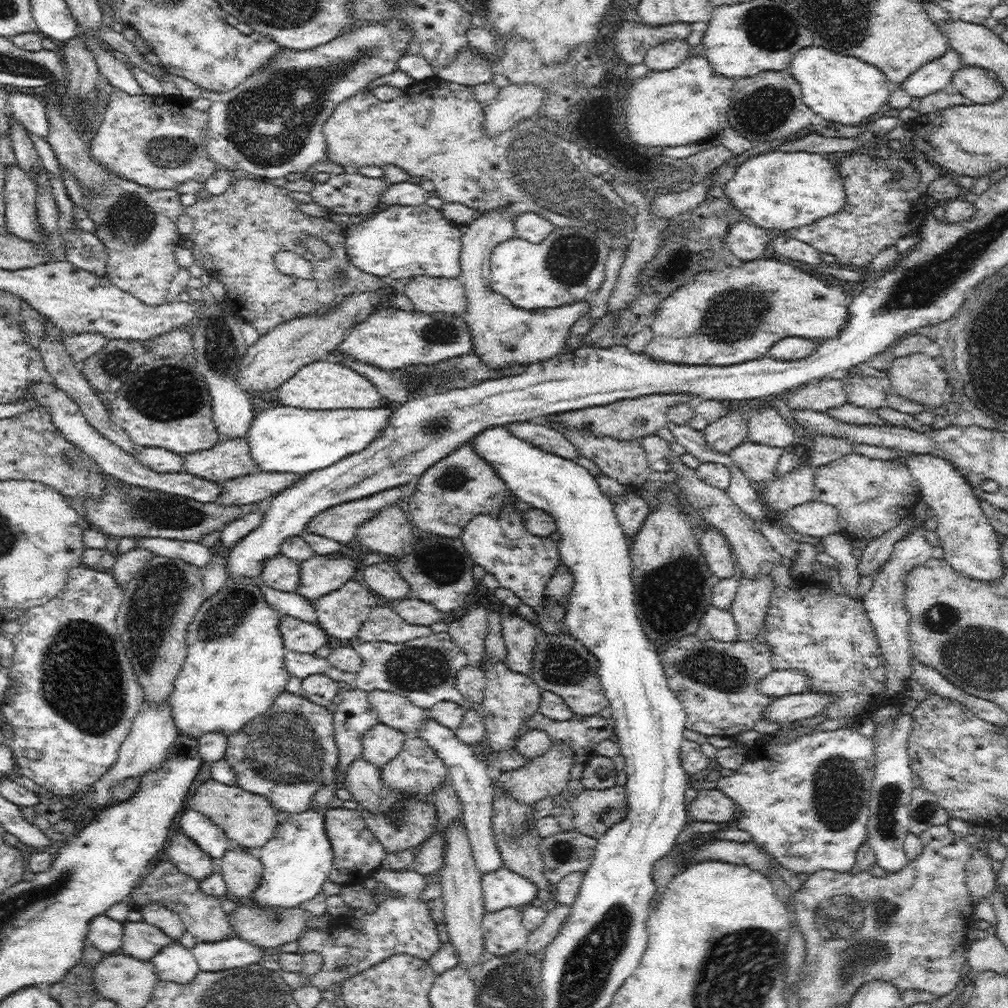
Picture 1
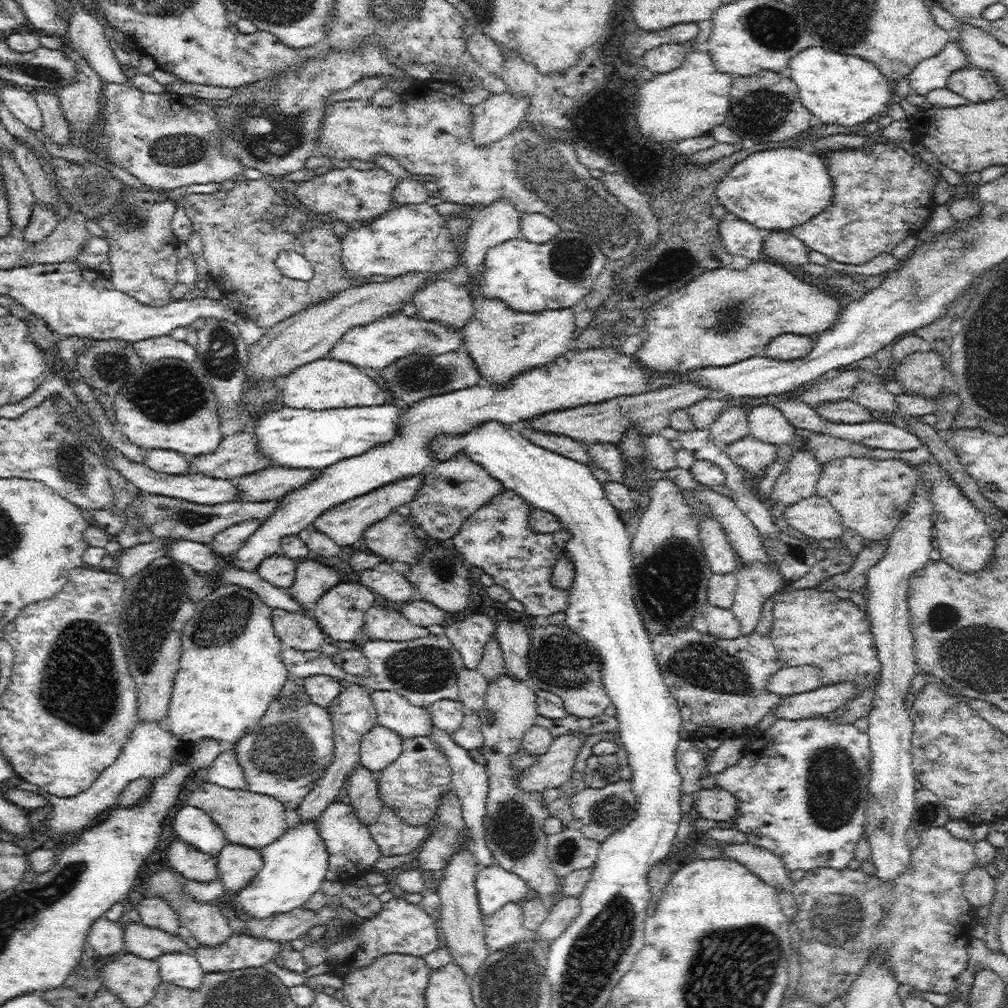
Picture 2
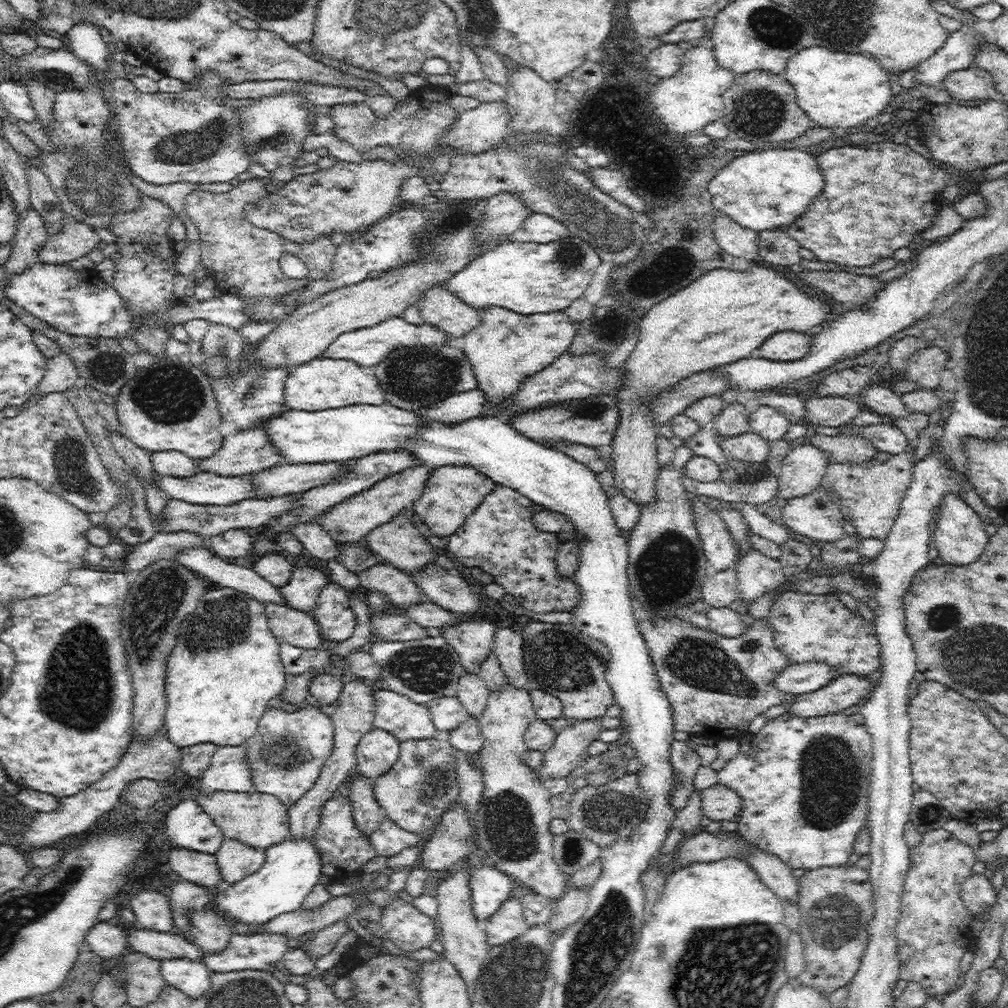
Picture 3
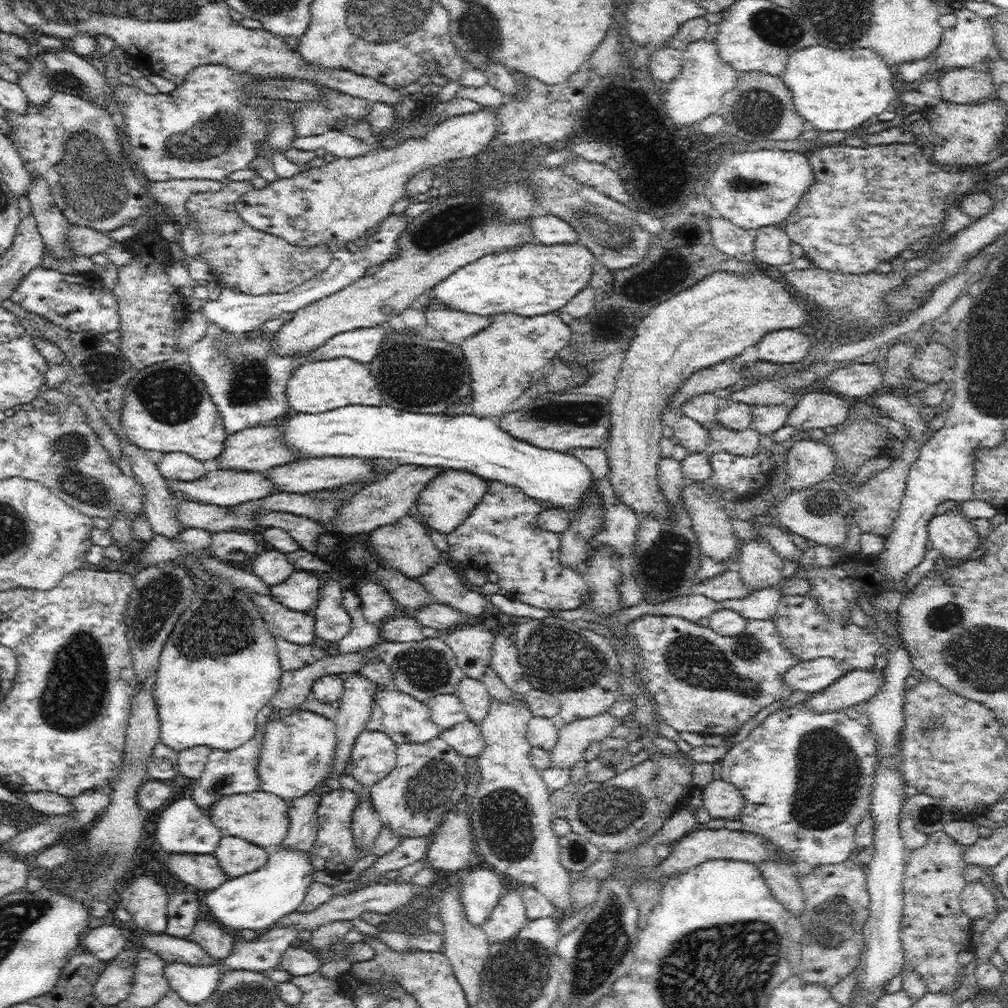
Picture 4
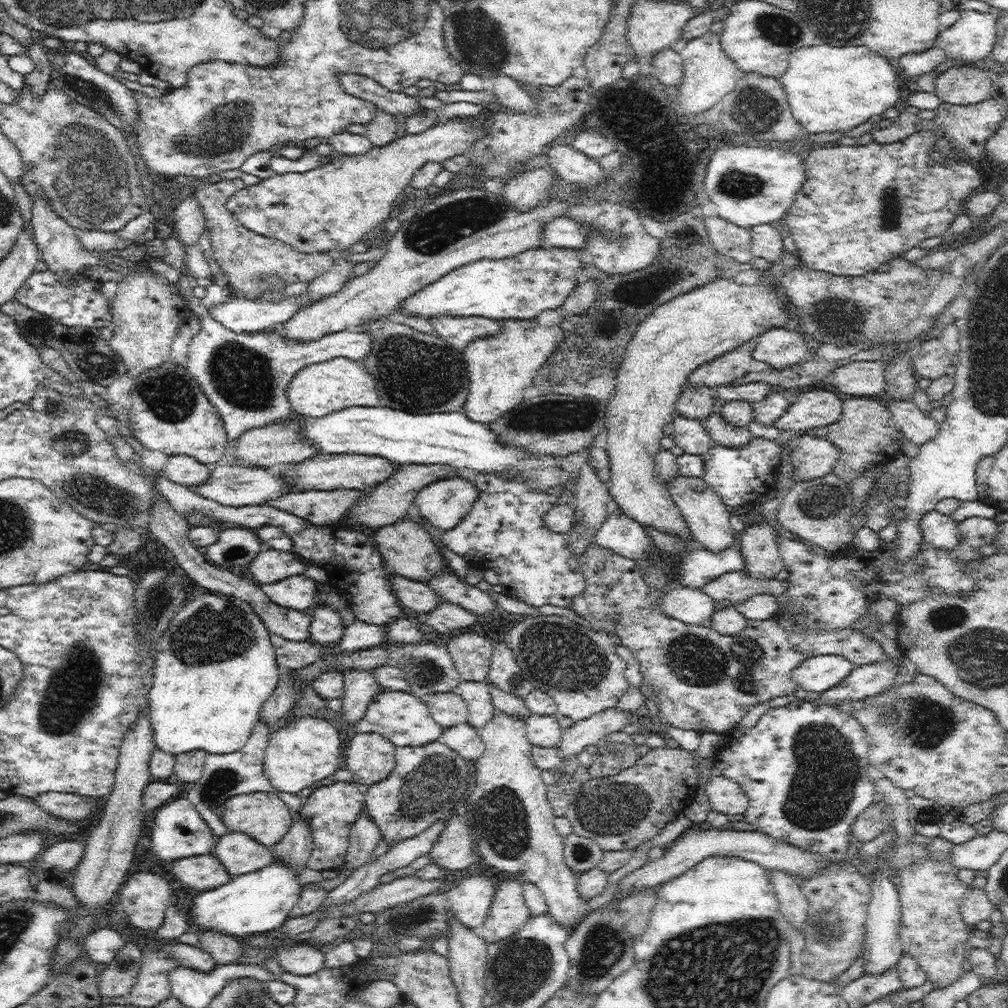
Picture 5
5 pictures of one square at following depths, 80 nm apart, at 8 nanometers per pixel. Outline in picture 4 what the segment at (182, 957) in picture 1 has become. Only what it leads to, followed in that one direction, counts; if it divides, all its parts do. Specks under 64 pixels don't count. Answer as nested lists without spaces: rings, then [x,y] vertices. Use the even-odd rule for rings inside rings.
[[[171,962],[164,969],[164,974],[171,990],[176,991],[188,1004],[197,1005],[205,1003],[211,997],[227,970],[217,962],[198,966]]]

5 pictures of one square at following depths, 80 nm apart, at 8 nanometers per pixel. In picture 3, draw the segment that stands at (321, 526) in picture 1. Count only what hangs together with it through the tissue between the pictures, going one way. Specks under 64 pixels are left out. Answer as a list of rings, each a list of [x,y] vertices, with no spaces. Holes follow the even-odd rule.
[[[422,464],[406,468],[406,470],[398,472],[398,474],[376,482],[374,486],[370,486],[360,494],[336,504],[332,509],[320,516],[318,521],[338,544],[358,542],[371,530],[381,524],[386,524],[394,516],[400,514],[402,510],[412,508],[422,496],[423,488],[426,486],[431,472],[432,470],[424,469]]]

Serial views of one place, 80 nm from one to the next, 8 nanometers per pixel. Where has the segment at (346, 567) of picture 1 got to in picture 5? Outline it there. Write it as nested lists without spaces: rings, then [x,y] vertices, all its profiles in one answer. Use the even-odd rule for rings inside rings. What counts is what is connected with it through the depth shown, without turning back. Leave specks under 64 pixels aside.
[[[294,575],[272,584],[259,584],[268,600],[280,606],[302,611],[306,610],[314,600],[316,581],[306,575]]]

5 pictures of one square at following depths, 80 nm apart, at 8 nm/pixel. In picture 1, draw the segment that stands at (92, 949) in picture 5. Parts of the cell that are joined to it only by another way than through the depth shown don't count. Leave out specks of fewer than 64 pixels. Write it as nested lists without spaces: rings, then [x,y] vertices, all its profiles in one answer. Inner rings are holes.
[[[101,914],[88,925],[87,939],[103,953],[116,954],[122,946],[123,928],[121,921]]]

